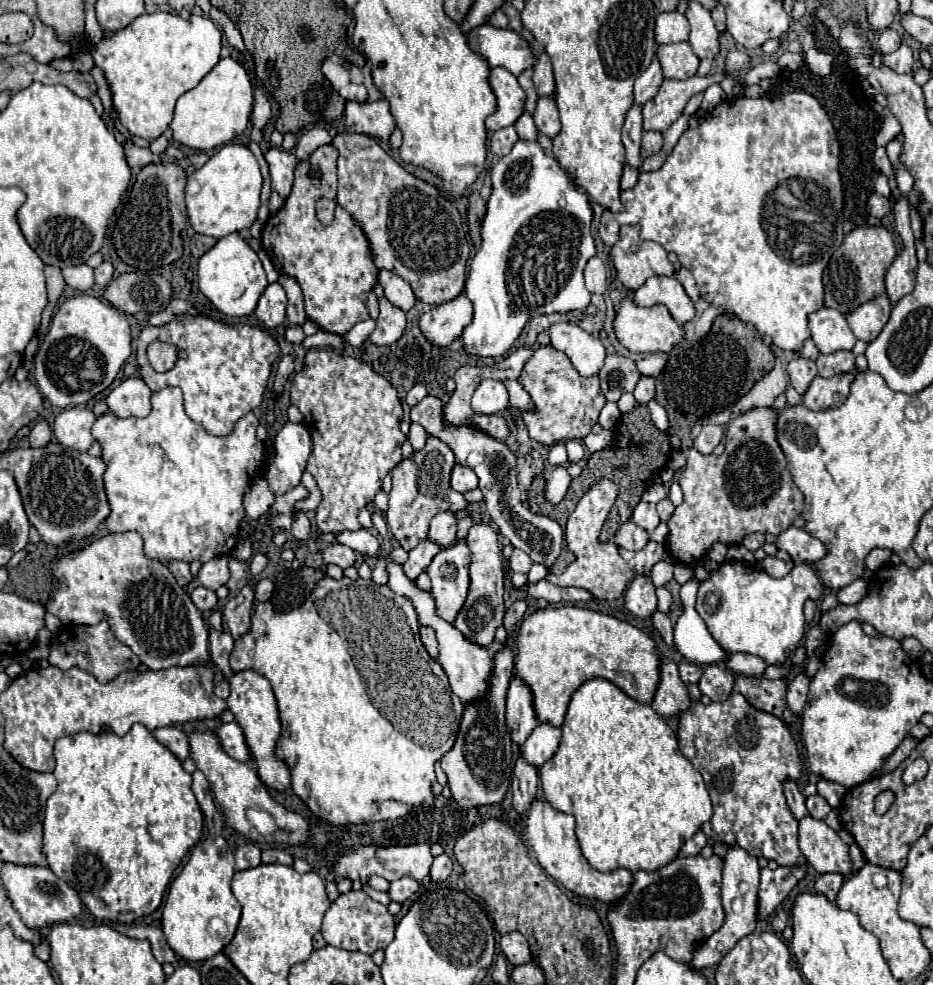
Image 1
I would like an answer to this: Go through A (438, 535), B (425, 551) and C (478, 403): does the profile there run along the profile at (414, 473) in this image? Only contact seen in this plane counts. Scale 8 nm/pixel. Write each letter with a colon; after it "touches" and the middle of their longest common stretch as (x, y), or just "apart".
A: touches (437, 514)
B: touches (417, 544)
C: apart

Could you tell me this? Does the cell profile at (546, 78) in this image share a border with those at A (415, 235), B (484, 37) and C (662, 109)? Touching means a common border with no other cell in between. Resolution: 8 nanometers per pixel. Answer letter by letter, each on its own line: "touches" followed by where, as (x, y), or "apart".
A: apart
B: touches (536, 61)
C: apart

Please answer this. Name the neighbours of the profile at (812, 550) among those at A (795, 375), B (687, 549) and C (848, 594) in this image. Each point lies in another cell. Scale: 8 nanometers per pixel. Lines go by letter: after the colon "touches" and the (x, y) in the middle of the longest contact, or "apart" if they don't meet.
A: apart
B: touches (784, 530)
C: apart

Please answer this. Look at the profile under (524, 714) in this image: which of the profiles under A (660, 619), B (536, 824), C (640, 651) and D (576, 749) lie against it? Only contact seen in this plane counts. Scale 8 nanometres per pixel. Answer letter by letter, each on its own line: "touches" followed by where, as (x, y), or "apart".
A: apart
B: apart
C: touches (532, 694)
D: apart

